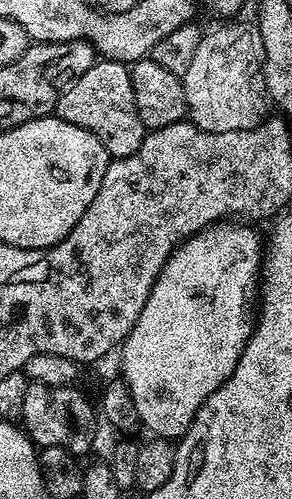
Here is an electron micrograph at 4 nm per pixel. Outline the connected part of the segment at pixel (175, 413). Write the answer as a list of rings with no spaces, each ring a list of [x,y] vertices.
[[[214,223],[212,225],[207,226],[205,229],[200,229],[199,232],[193,237],[187,237],[184,241],[181,242],[180,245],[174,248],[174,251],[171,256],[168,257],[165,261],[165,266],[161,268],[159,271],[159,275],[155,279],[153,286],[151,287],[149,294],[147,295],[147,301],[143,303],[143,309],[139,311],[139,319],[135,319],[135,323],[133,324],[133,330],[127,334],[123,344],[120,346],[119,354],[121,353],[121,373],[120,376],[123,378],[125,387],[128,389],[129,394],[133,396],[133,402],[135,403],[135,407],[141,411],[141,424],[147,430],[150,429],[150,434],[156,435],[158,437],[164,437],[166,439],[177,439],[184,434],[185,430],[188,429],[189,424],[195,419],[195,415],[199,411],[199,407],[203,407],[203,403],[205,400],[212,395],[219,386],[223,384],[225,380],[231,375],[231,371],[235,371],[235,367],[239,363],[239,359],[243,353],[243,347],[249,341],[249,335],[251,332],[251,313],[249,317],[249,300],[254,300],[255,290],[259,285],[259,270],[263,264],[263,237],[260,237],[259,234],[256,233],[255,230],[252,229],[252,224],[249,223]]]

